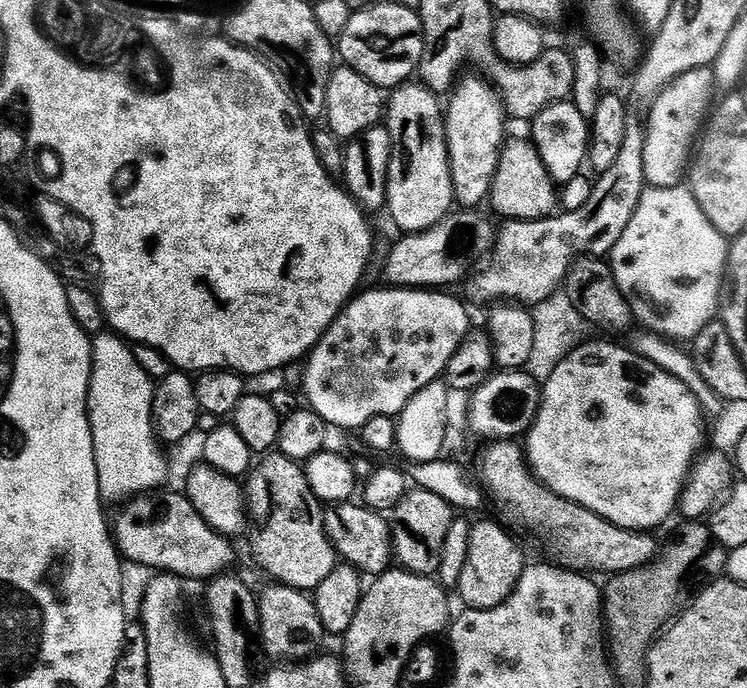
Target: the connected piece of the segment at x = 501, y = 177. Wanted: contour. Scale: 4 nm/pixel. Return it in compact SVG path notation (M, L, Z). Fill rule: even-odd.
M527 139L512 140L501 147L492 176L490 205L505 221L544 220L558 208L558 188L546 170L538 150Z

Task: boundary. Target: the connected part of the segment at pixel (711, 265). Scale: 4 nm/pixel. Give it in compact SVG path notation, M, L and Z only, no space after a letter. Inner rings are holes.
M688 186L645 189L636 209L631 209L628 224L615 237L610 267L639 323L641 320L661 337L688 342L715 312L717 315L722 300L720 279L726 276L730 244L711 224Z

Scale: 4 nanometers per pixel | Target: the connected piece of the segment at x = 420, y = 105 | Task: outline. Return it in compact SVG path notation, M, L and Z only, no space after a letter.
M408 82L400 85L399 88L393 89L393 92L389 95L386 102L386 115L384 118L384 127L390 134L392 148L391 148L391 161L388 163L388 184L387 184L387 198L386 198L386 210L390 212L390 216L393 222L408 234L415 234L424 232L438 223L441 218L449 214L455 205L453 181L451 180L451 172L448 164L448 145L446 143L446 127L444 121L444 114L440 105L436 104L438 100L435 93L429 92L427 87L414 82Z

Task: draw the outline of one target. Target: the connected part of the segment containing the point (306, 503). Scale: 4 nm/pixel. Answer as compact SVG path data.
M268 454L261 460L264 461L259 461L246 476L246 508L251 523L256 523L252 556L262 571L276 579L273 581L311 593L338 563L337 552L324 528L325 505L311 488L307 471L297 461L279 454Z

